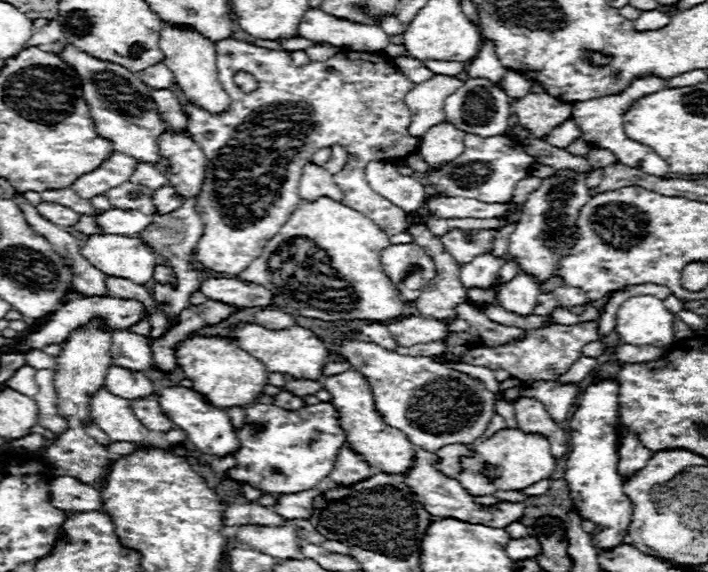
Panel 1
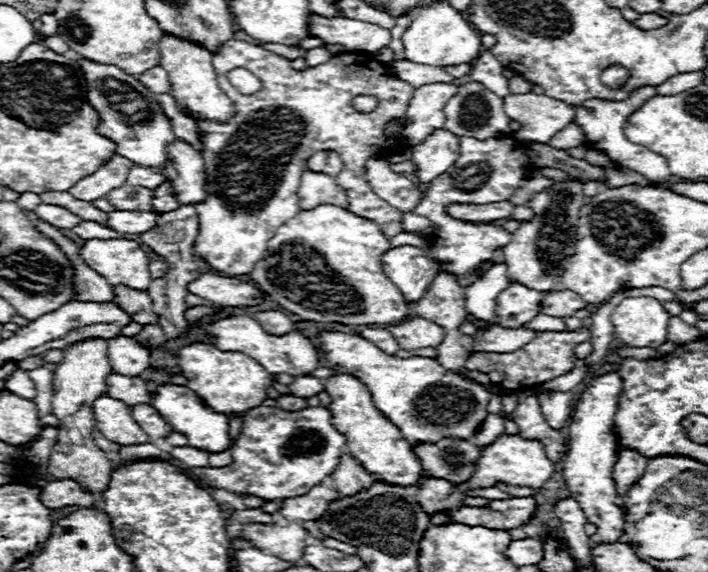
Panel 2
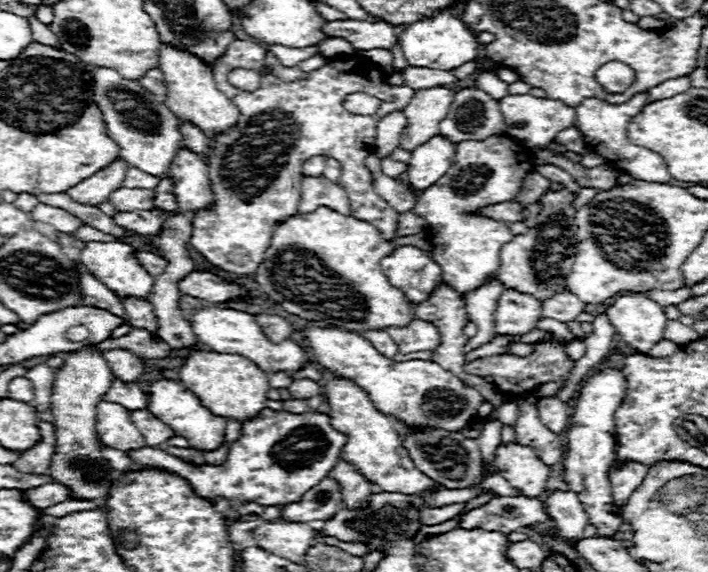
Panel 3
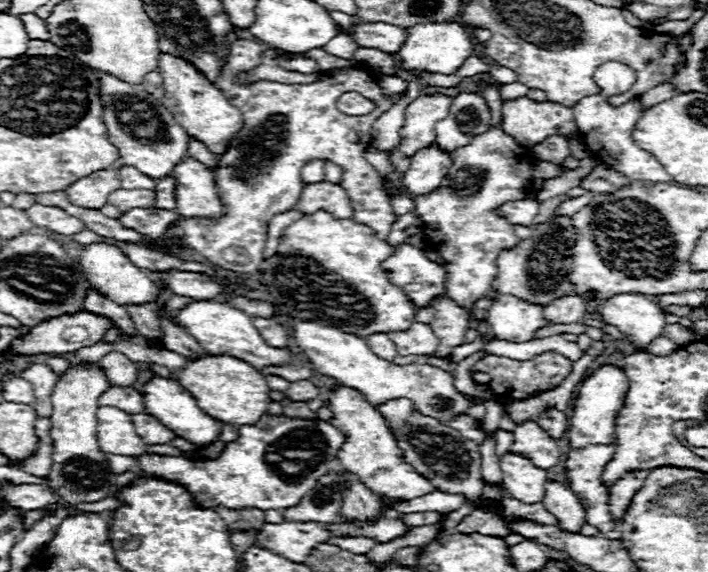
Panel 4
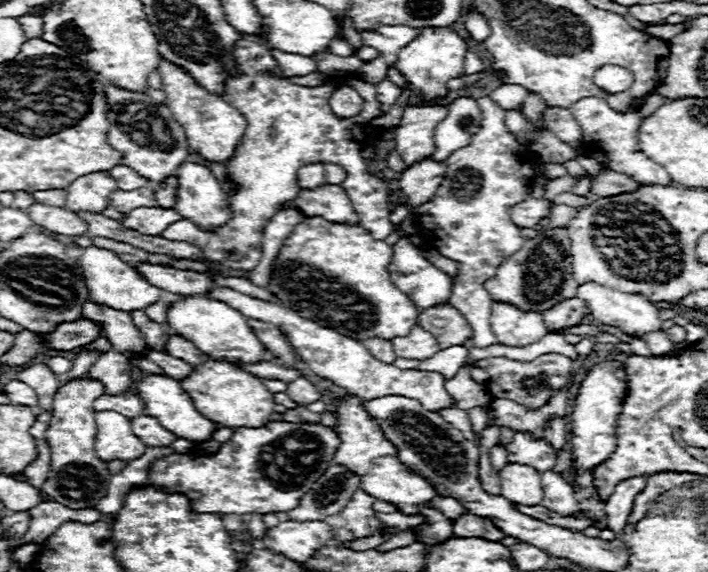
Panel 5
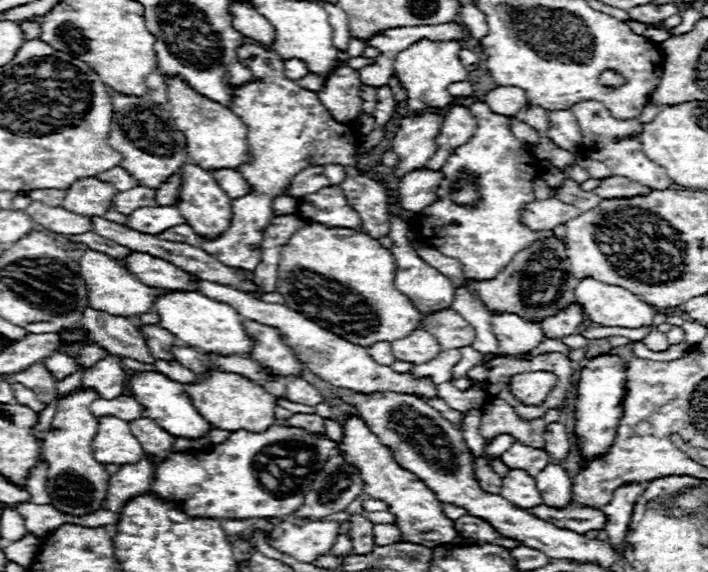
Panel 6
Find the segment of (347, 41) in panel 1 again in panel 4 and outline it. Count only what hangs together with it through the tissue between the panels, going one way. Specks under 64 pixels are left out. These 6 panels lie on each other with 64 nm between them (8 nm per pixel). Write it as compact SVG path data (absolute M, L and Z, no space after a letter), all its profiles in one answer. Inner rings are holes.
M386 22L356 24L348 36L359 47L378 48L382 52L394 54L400 50L402 40L406 40L406 28L392 26Z

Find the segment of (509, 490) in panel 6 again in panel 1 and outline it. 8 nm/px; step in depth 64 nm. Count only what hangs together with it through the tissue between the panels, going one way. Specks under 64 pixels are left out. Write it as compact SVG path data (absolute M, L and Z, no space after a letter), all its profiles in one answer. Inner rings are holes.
M502 428L494 436L478 442L472 446L474 456L462 456L460 466L462 472L458 474L460 484L470 492L470 496L488 496L496 490L522 490L528 488L544 478L548 478L556 468L556 458L550 454L548 438L542 434L522 432L520 428ZM478 456L480 464L478 466Z

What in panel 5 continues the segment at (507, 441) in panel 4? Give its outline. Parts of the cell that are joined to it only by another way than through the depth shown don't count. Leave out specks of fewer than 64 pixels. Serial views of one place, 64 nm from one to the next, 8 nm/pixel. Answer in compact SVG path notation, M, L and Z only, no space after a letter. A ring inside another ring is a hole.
M496 445L490 450L491 464L495 470L501 471L507 463L506 456L508 451L505 447Z

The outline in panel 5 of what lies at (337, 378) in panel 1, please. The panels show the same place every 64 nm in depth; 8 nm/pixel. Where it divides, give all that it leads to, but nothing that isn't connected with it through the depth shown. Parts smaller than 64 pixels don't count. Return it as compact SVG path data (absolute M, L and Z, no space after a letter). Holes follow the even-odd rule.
M344 396L338 400L336 420L338 420L336 430L342 436L342 444L338 446L334 460L338 464L350 468L354 474L358 474L360 486L366 492L378 496L378 500L396 504L400 508L400 512L404 512L404 514L424 514L428 518L428 522L418 528L420 530L418 540L422 544L432 546L432 544L440 544L442 540L448 540L450 536L454 536L452 522L446 516L442 516L442 512L438 512L436 508L430 506L430 500L436 494L432 484L398 460L398 448L394 444L390 444L390 440L380 430L378 422L364 410L364 404L358 396Z

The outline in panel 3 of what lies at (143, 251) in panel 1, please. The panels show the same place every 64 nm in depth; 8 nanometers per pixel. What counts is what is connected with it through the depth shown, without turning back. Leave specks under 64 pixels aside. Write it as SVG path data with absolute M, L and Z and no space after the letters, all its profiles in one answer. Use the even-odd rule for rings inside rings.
M88 242L82 248L80 262L90 274L98 276L98 280L102 280L108 288L112 288L112 292L120 298L122 296L146 296L148 298L150 288L154 284L154 278L140 266L136 258L136 250L124 242Z

